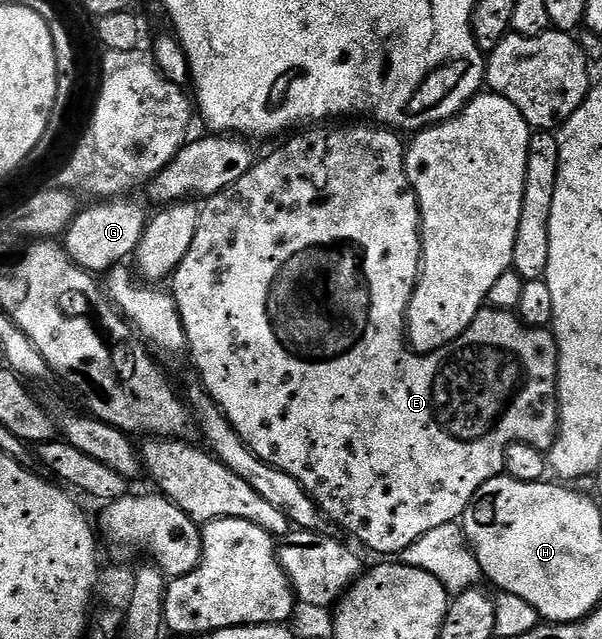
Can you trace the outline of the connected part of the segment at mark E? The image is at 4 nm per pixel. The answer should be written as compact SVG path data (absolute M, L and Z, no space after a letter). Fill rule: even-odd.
M327 124L322 128L307 128L302 132L296 133L296 138L288 137L280 150L272 152L268 158L260 157L241 180L237 180L229 188L217 192L212 198L206 199L202 203L199 212L199 223L197 224L197 236L193 236L193 244L189 252L185 252L185 260L171 275L169 279L169 293L175 299L181 324L185 328L187 337L187 350L191 358L195 361L195 366L199 369L199 378L202 389L215 402L215 405L223 411L223 415L229 420L229 424L237 432L237 436L248 446L254 454L265 464L293 476L297 484L301 484L304 492L311 497L327 517L328 523L340 526L347 534L352 534L363 546L368 546L375 554L387 554L383 556L399 556L409 544L413 544L425 532L433 532L433 528L441 528L441 524L459 522L462 519L465 508L473 500L475 493L489 480L500 477L504 473L503 457L507 451L507 446L514 442L524 442L533 444L533 448L544 452L550 451L551 445L559 437L559 392L557 389L557 379L559 376L559 350L555 347L555 336L550 329L538 330L532 326L527 326L510 310L497 310L494 308L484 308L469 324L469 328L457 340L453 340L445 348L435 350L432 354L416 354L409 348L409 343L405 337L407 328L407 309L409 300L415 291L415 282L419 279L419 264L423 260L423 240L421 237L421 227L419 225L419 201L415 199L415 189L411 187L411 181L407 175L407 152L405 142L402 142L400 135L396 131L378 124L363 124L367 126L339 126L343 124Z

